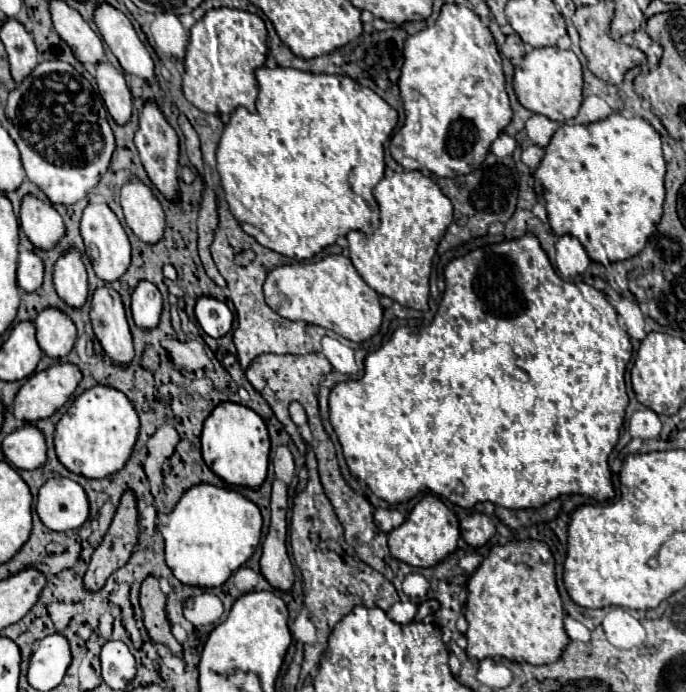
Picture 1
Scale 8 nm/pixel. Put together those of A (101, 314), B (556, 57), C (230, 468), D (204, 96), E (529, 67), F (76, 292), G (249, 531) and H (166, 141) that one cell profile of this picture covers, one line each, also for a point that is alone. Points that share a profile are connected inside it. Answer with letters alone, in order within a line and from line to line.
A
B E
C
D
F
G
H

